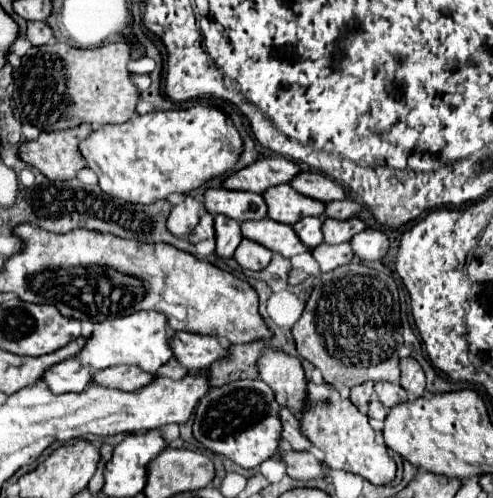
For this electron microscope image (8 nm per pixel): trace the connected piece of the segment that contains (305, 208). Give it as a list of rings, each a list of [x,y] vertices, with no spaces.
[[[290,185],[270,187],[266,193],[262,193],[262,197],[268,205],[268,217],[278,223],[294,225],[296,221],[300,221],[300,217],[308,215],[320,217],[322,213],[326,213],[326,203],[304,197],[302,193],[294,191]]]

